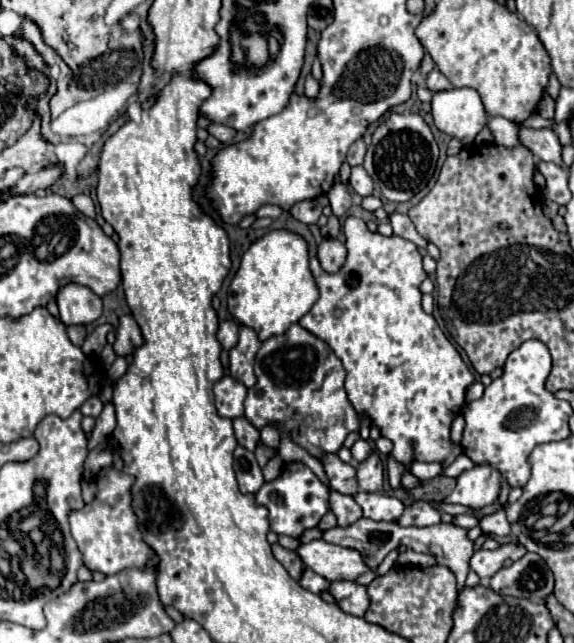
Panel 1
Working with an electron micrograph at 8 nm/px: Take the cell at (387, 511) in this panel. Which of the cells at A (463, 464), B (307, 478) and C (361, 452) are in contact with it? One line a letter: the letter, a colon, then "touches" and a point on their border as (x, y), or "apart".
A: apart
B: apart
C: apart

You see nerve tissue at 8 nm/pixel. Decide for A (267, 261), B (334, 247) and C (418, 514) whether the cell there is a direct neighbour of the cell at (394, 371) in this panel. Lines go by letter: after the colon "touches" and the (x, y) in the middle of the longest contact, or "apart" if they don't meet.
A: touches (316, 285)
B: touches (342, 264)
C: apart

